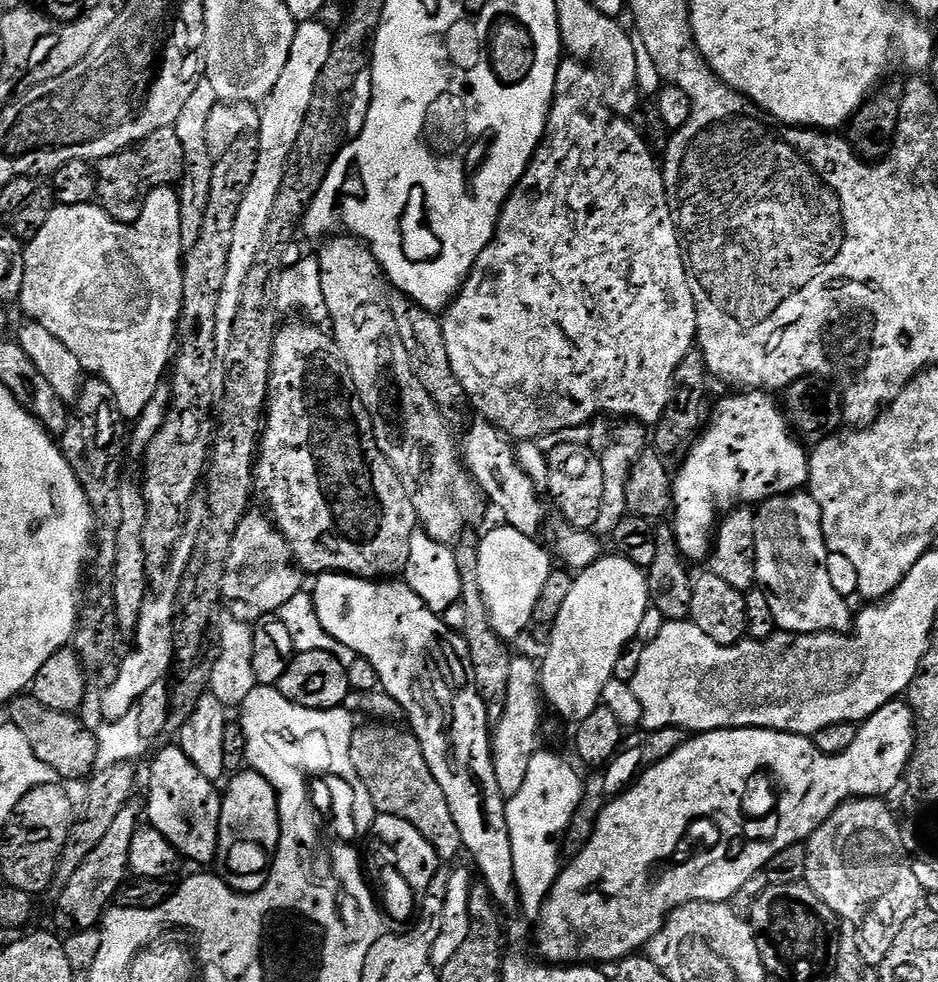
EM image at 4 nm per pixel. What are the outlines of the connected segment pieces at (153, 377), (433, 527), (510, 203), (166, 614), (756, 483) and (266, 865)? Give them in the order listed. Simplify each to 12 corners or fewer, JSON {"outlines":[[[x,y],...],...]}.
{"outlines":[[[180,197],[59,205],[18,308],[139,420],[174,359]],[[318,252],[330,335],[421,529],[486,501],[412,372],[376,255]],[[587,64],[443,313],[513,441],[655,426],[696,344],[664,173]],[[149,595],[121,659],[101,693],[102,720],[133,711],[172,671],[178,596]],[[777,397],[718,401],[672,481],[688,562],[718,521],[801,491],[809,453]],[[235,773],[220,801],[214,872],[236,892],[266,886],[280,797]]]}

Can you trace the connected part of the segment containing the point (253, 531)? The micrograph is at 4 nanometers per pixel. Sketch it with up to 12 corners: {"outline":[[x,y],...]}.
{"outline":[[242,518],[222,578],[233,617],[279,613],[305,587],[271,519]]}

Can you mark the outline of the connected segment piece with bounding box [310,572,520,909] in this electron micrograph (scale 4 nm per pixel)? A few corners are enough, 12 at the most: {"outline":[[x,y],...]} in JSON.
{"outline":[[317,575],[501,909],[520,899],[468,644],[407,582]]}

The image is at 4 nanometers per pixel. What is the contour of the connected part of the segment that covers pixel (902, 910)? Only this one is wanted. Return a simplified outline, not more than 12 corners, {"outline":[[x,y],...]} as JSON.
{"outline":[[880,798],[806,841],[808,887],[878,966],[922,907]]}

